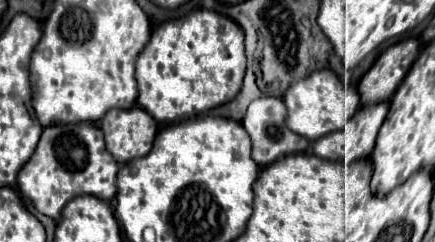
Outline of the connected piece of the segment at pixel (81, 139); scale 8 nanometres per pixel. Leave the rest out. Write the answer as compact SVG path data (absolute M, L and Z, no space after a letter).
M53 124L53 128L43 128L41 140L39 140L33 156L25 162L25 166L21 168L21 172L17 176L17 186L25 198L33 200L35 208L41 214L47 214L53 220L59 220L61 210L75 196L93 194L103 200L111 200L117 192L117 186L115 186L117 170L119 170L119 164L117 164L117 160L113 160L113 154L105 148L103 132L99 126L95 126L95 124Z

